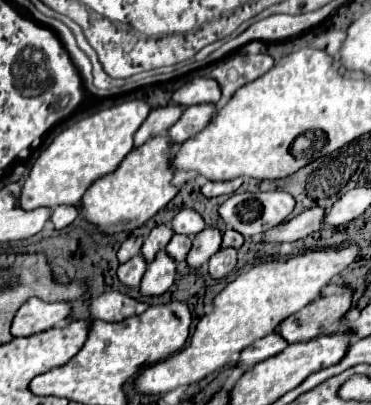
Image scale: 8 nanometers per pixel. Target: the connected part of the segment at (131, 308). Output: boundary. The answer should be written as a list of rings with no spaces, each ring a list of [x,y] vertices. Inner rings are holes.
[[[105,291],[103,295],[91,299],[89,311],[93,319],[103,319],[103,321],[123,321],[127,317],[139,315],[147,309],[145,303],[139,303],[119,291]]]

